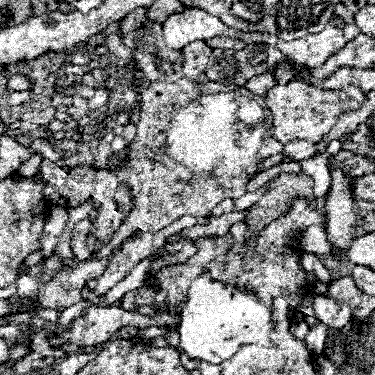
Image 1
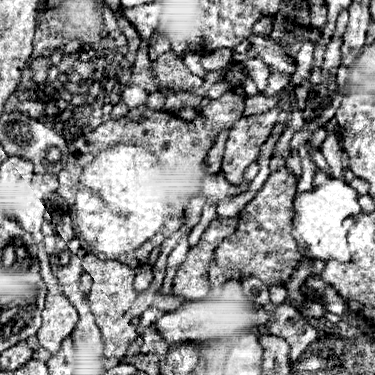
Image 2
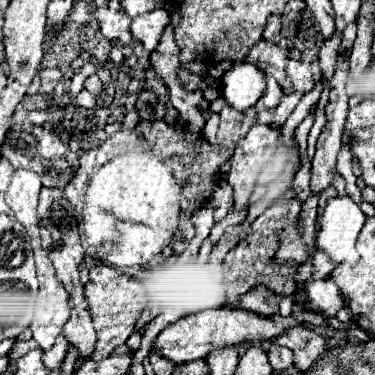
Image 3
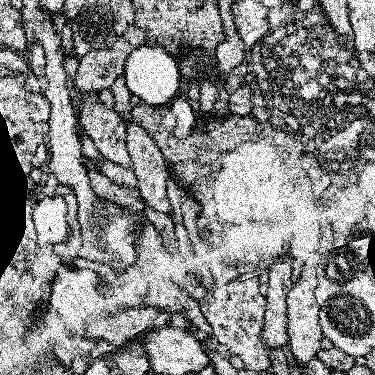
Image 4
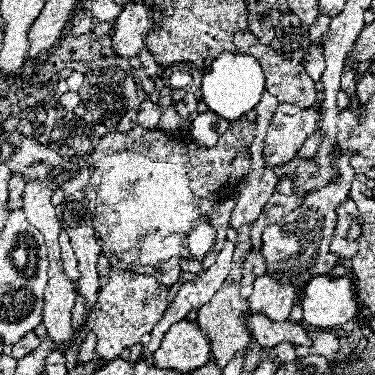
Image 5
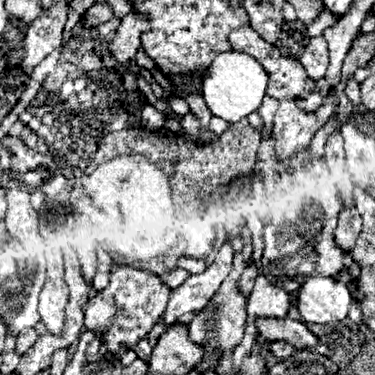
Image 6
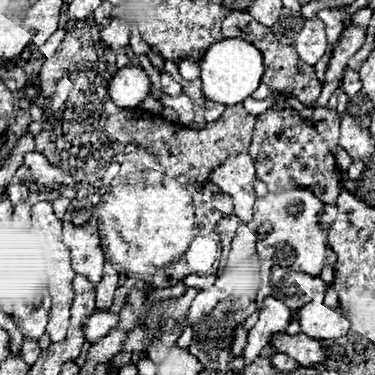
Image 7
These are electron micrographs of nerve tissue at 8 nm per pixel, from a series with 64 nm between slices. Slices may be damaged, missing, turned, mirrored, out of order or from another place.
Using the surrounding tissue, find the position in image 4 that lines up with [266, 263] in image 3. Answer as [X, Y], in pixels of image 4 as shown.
[130, 254]

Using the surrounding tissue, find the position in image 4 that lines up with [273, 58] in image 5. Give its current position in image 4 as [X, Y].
[111, 47]

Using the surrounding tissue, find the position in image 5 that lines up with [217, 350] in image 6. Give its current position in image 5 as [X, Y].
[219, 351]

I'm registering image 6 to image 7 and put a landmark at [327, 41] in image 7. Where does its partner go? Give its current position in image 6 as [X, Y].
[331, 56]

